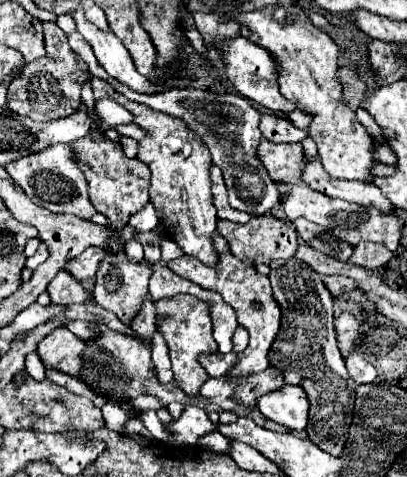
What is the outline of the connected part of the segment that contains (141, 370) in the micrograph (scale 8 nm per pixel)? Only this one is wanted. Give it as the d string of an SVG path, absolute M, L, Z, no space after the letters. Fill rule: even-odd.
M99 325L101 329L101 337L95 341L85 341L87 349L85 349L85 365L81 371L81 379L99 395L107 397L107 401L117 403L125 411L127 410L131 416L135 416L137 410L133 407L131 400L137 395L153 395L157 397L161 403L171 403L171 401L179 401L179 403L189 403L191 399L183 393L183 389L179 389L179 385L175 383L159 383L157 379L157 371L155 365L151 361L151 347L125 337L121 333L115 333L111 329L107 329L105 325ZM153 375L153 383L147 383Z

